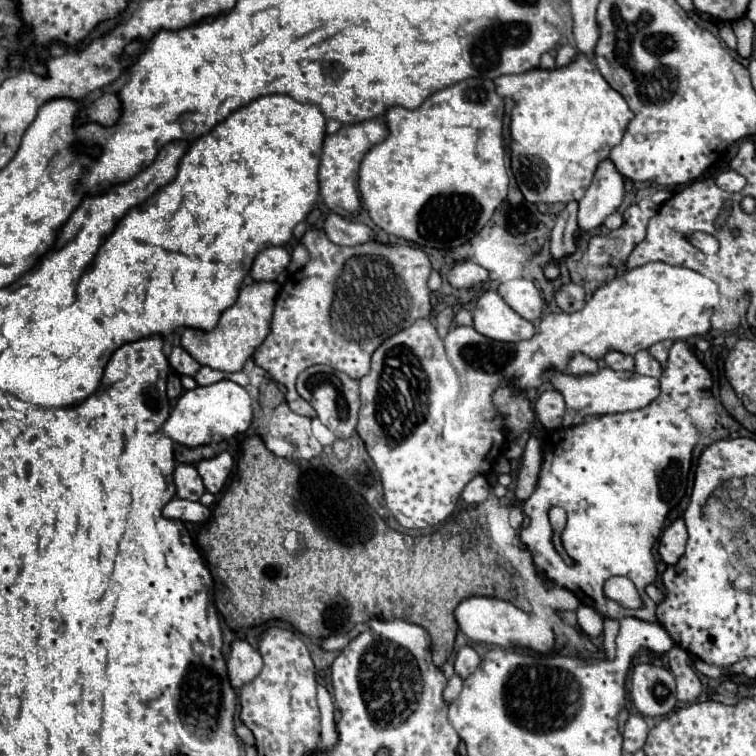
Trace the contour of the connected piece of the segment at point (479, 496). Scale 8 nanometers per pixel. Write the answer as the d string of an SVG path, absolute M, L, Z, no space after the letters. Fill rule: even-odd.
M477 475L463 489L463 499L465 499L465 503L483 503L487 499L487 493L489 493L487 479L483 475Z

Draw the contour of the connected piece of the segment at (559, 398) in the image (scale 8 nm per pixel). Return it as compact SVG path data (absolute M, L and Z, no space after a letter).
M545 391L535 403L535 411L545 429L561 427L563 413L565 413L563 395L559 391Z

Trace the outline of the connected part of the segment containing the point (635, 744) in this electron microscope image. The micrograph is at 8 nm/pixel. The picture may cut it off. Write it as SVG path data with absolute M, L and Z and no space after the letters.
M631 715L623 731L623 751L627 753L639 751L647 741L647 733L649 733L649 727L645 719L641 715Z

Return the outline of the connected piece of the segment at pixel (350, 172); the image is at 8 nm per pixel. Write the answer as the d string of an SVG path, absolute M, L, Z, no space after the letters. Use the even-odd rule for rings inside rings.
M363 121L363 123L355 123L355 125L343 125L337 133L325 137L321 165L319 165L319 185L321 185L321 197L333 213L349 219L361 207L361 199L357 193L359 163L361 163L363 155L373 145L381 143L385 137L387 137L385 121Z

